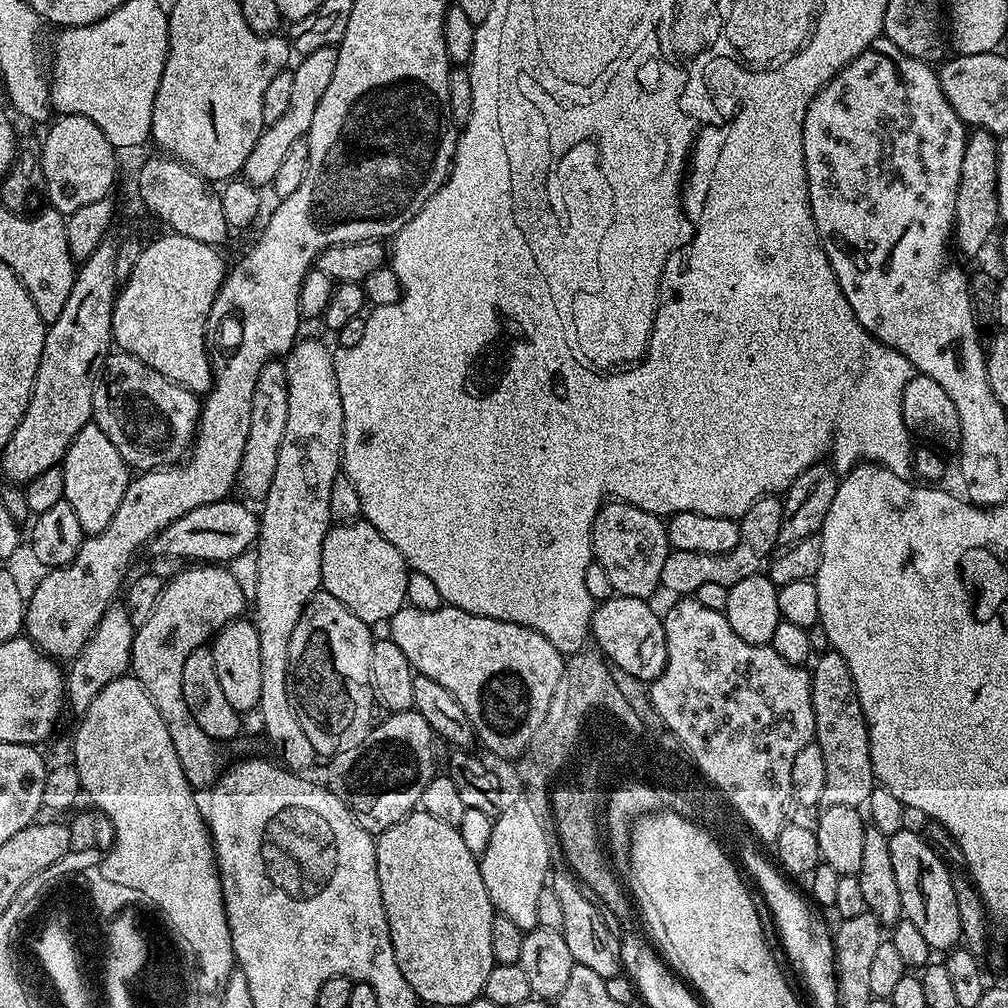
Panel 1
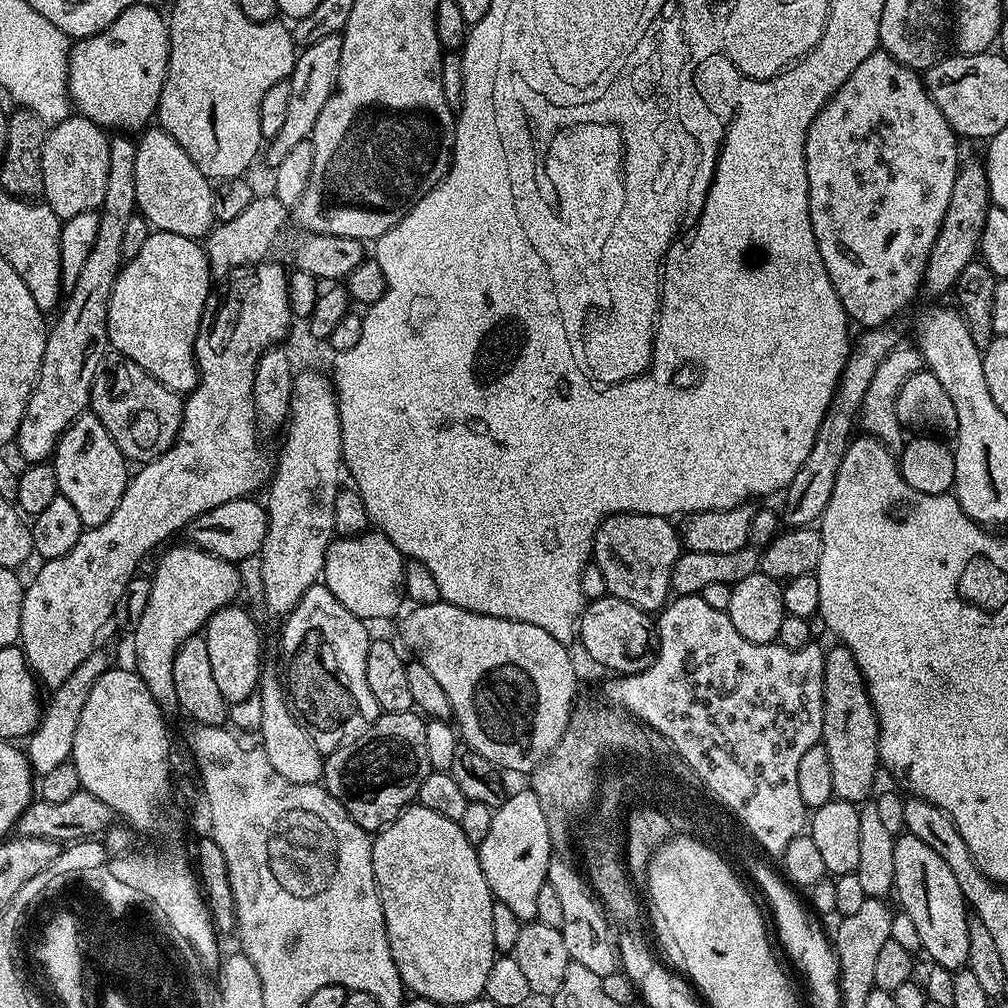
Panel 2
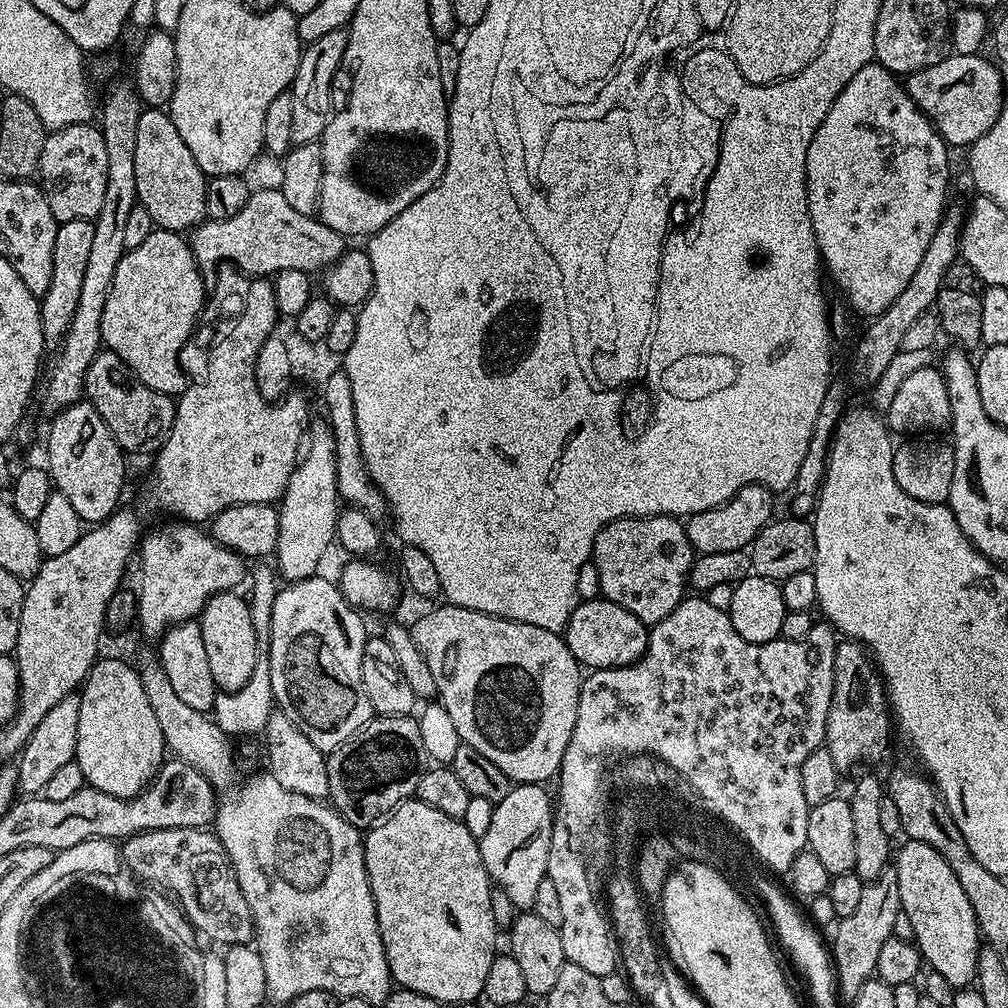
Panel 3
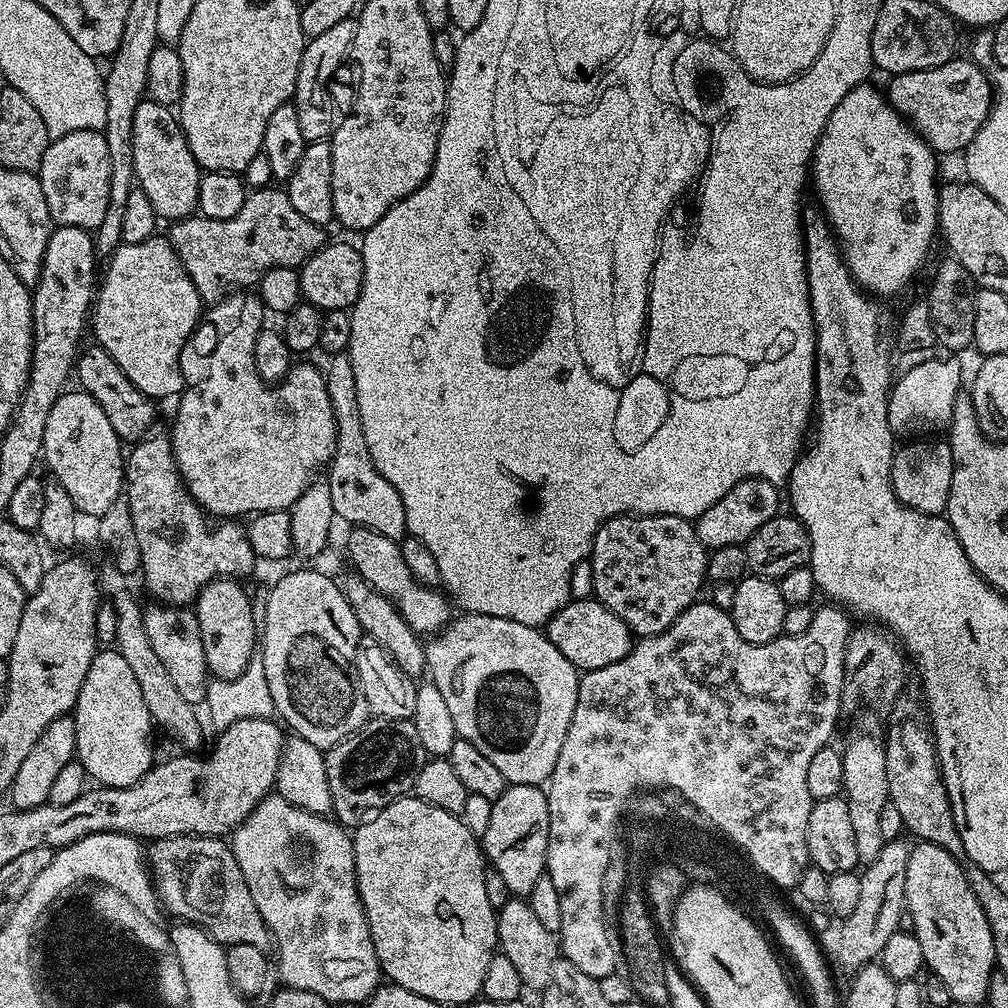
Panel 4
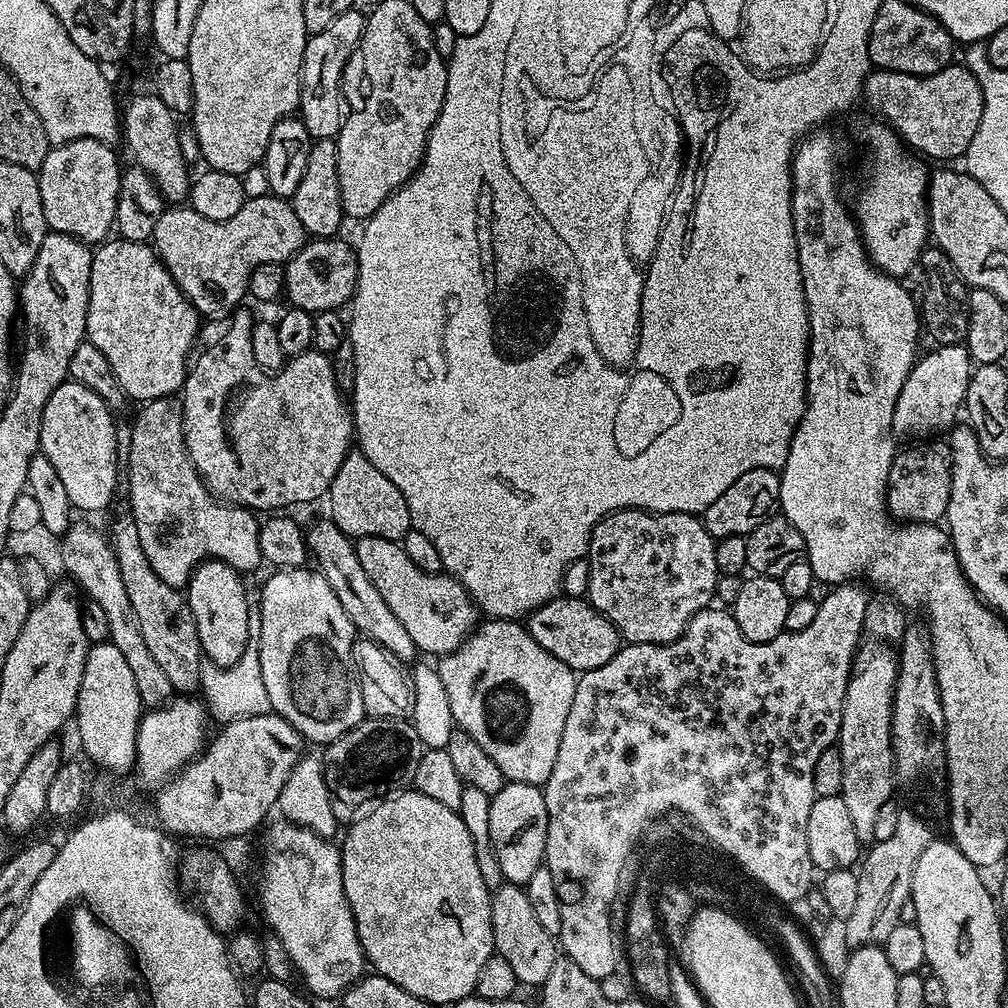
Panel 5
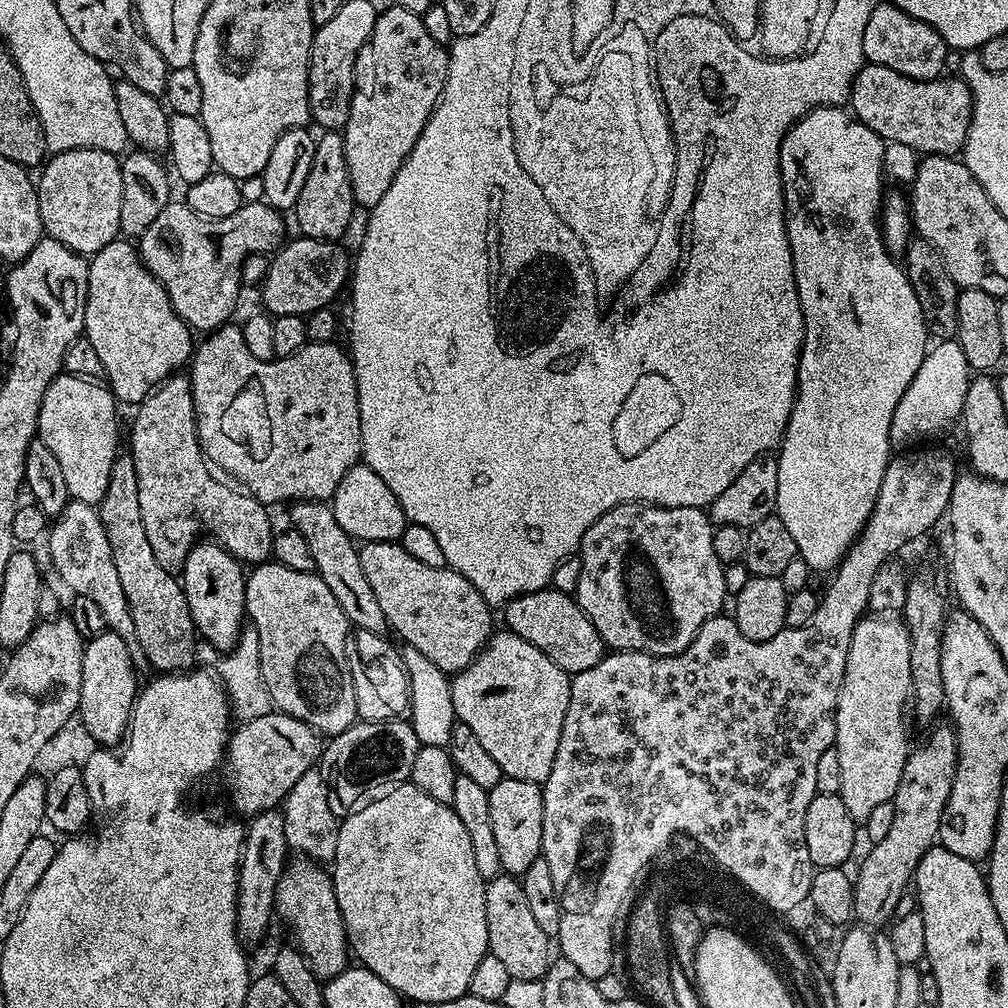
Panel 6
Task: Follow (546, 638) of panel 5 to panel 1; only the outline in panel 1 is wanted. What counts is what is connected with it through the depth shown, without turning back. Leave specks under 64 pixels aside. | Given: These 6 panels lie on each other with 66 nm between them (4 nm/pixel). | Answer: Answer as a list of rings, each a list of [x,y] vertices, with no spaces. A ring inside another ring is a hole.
[[[613,594],[610,599],[601,600],[595,605],[590,629],[591,639],[594,644],[596,640],[597,646],[601,648],[599,651],[606,657],[608,663],[643,682],[651,682],[659,678],[666,666],[666,658],[668,657],[664,621],[661,613],[659,611],[656,613],[650,605],[648,600]]]

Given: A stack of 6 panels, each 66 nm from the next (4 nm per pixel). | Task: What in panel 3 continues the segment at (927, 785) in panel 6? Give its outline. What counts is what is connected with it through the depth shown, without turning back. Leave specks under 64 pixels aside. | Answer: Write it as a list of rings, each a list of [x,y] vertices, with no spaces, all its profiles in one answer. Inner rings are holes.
[[[895,867],[885,868],[876,880],[867,881],[862,890],[862,899],[854,914],[843,917],[838,926],[838,935],[830,944],[830,953],[835,967],[836,986],[839,995],[851,1002],[862,990],[867,980],[873,979],[878,966],[878,953],[882,950],[882,942],[893,935],[894,918],[900,911],[900,895],[896,881]]]

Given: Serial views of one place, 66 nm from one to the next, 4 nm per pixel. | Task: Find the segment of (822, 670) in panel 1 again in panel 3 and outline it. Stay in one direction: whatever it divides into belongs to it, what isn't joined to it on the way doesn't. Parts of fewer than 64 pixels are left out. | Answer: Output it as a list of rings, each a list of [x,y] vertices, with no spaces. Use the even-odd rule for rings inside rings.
[[[841,639],[834,650],[834,690],[830,698],[830,714],[826,718],[823,747],[830,750],[834,766],[842,774],[859,764],[868,764],[884,752],[890,732],[890,709],[884,678],[875,659],[863,644]]]

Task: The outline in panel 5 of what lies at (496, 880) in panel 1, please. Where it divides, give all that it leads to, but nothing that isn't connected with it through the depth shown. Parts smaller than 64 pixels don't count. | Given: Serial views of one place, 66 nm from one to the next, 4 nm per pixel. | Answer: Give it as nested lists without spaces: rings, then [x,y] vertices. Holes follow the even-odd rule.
[[[505,783],[498,794],[491,796],[490,802],[490,838],[492,839],[492,853],[498,858],[498,866],[502,866],[502,874],[509,884],[528,884],[538,870],[544,864],[544,847],[546,846],[546,826],[548,815],[546,814],[546,798],[543,787],[535,784]]]

